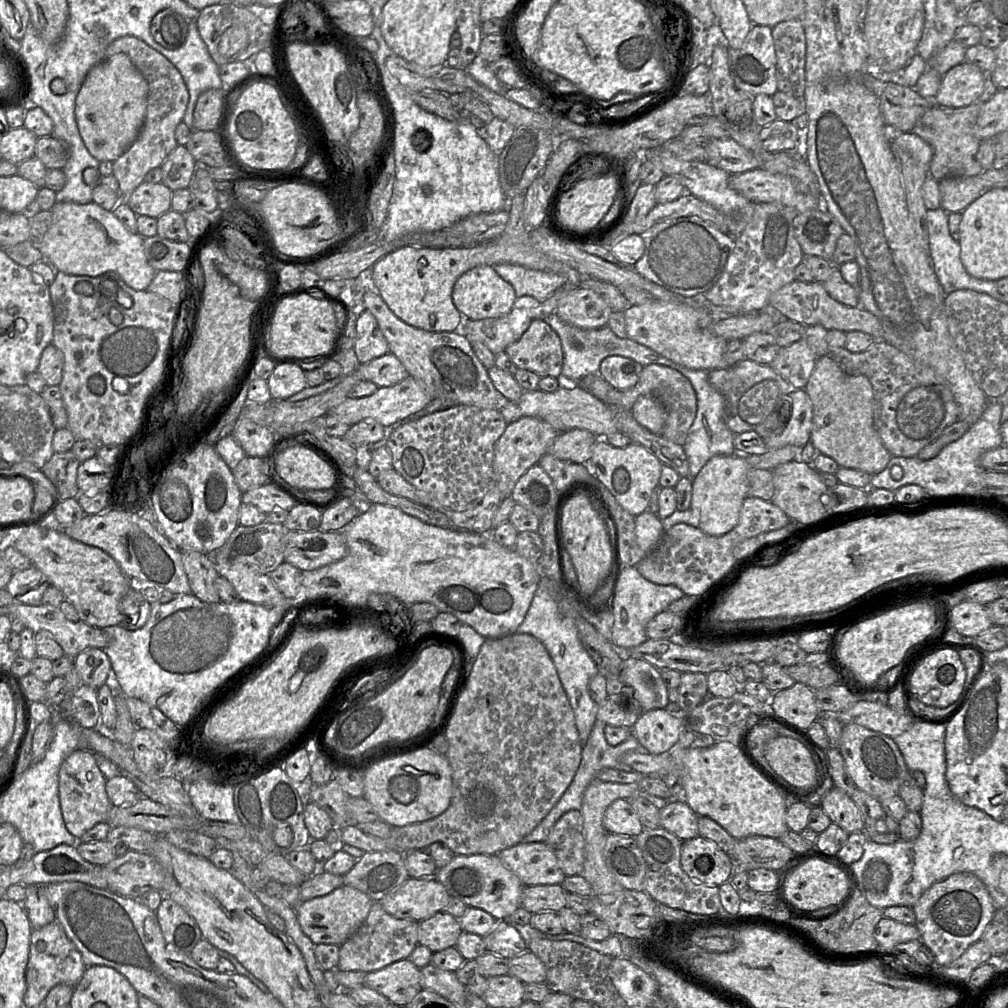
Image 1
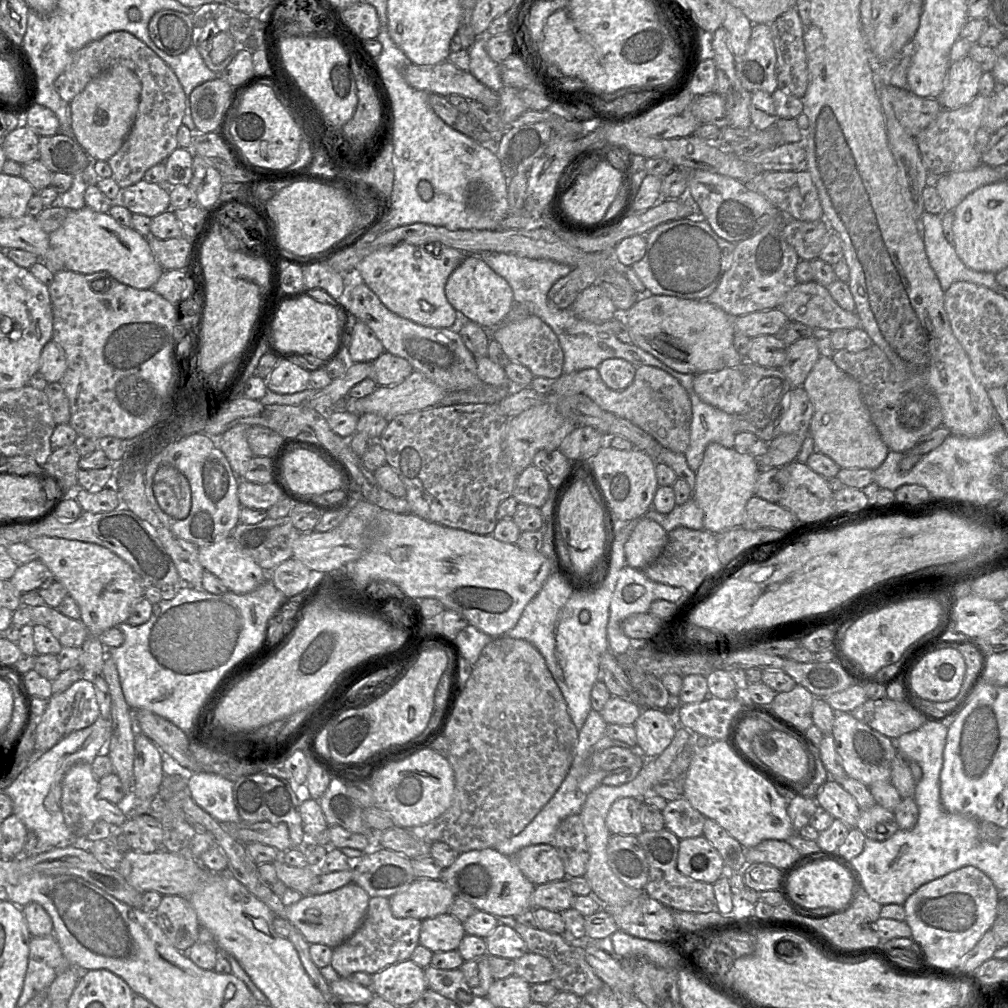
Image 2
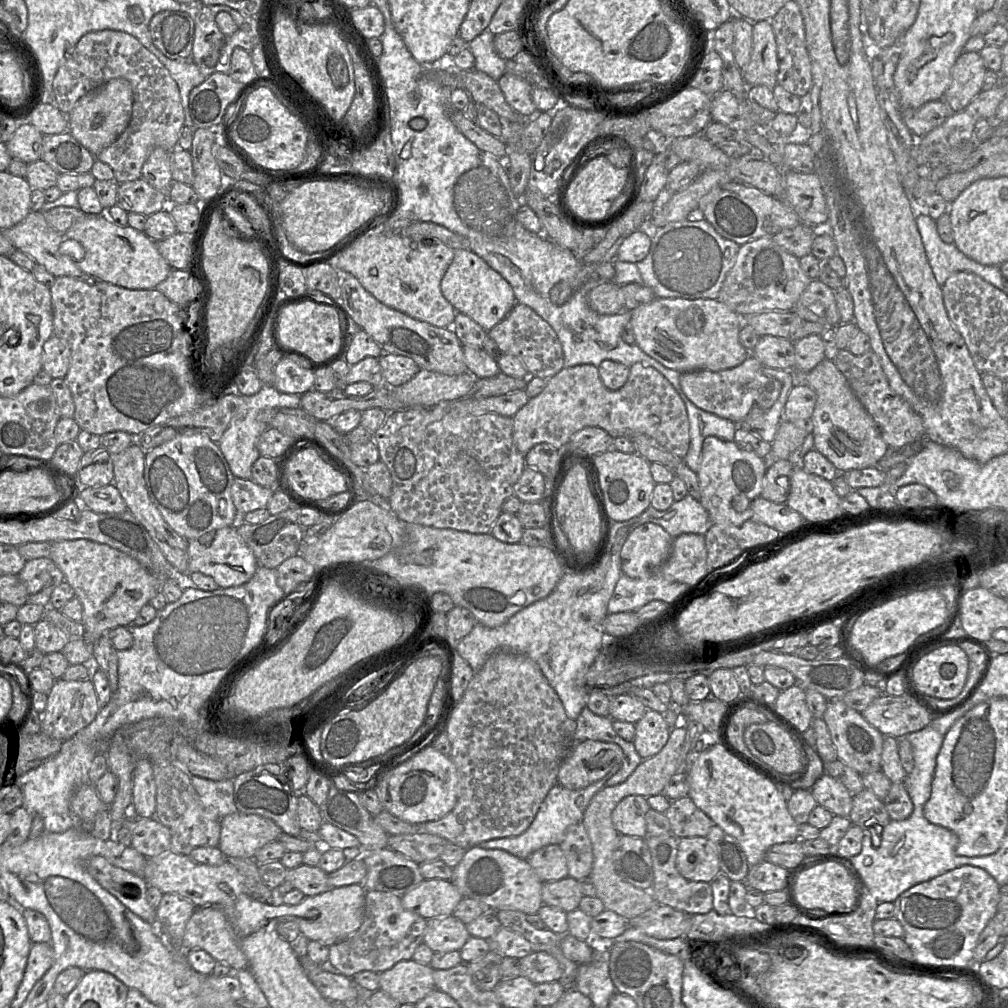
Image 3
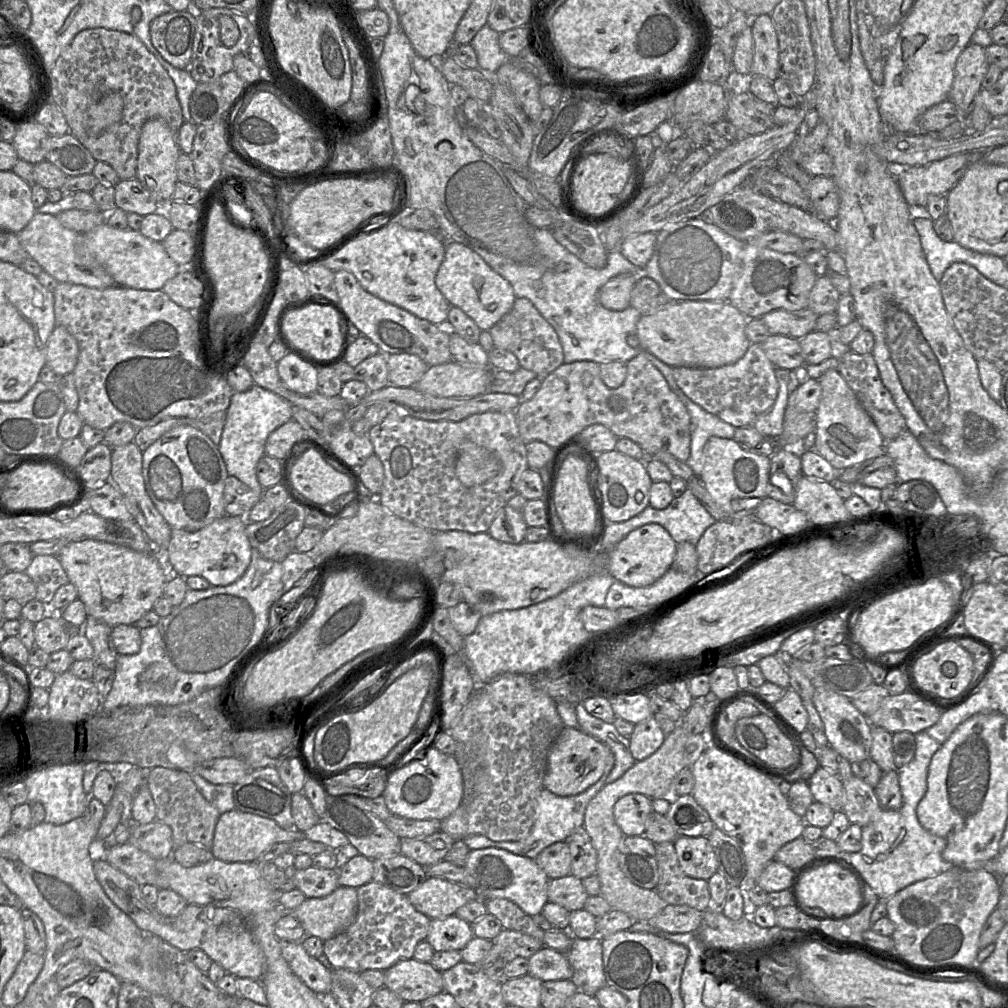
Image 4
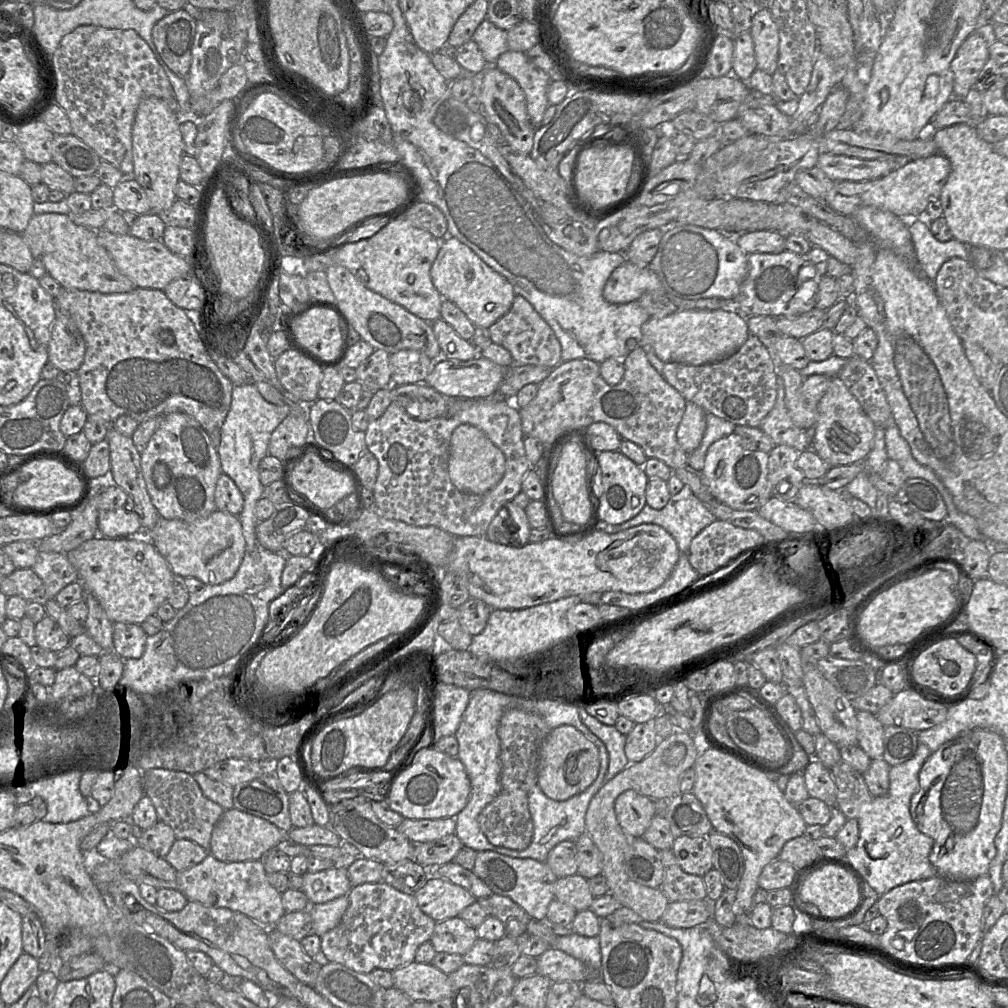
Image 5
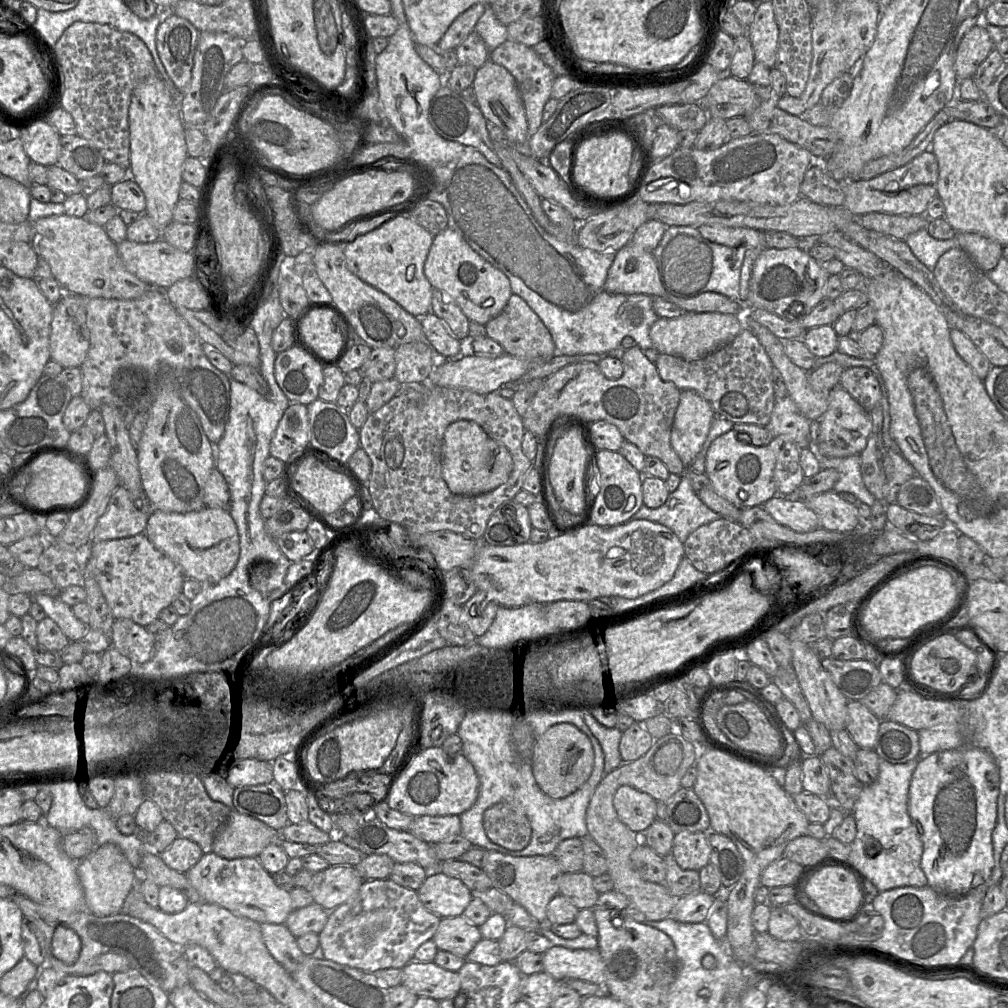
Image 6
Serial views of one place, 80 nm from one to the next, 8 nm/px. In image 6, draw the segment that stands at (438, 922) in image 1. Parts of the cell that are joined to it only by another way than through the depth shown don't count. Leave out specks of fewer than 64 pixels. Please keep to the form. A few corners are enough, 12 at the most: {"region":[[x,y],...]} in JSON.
{"region":[[464,916],[442,918],[432,940],[466,958],[482,939]]}

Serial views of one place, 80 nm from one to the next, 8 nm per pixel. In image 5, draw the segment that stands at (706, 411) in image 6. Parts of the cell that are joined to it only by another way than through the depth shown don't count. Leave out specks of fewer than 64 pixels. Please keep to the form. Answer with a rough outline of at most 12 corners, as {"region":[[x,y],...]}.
{"region":[[686,401],[676,431],[689,455],[701,443],[706,411]]}

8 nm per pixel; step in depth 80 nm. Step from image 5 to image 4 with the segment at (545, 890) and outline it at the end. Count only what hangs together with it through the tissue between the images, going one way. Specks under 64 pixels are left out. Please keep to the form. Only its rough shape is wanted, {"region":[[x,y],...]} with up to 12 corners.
{"region":[[497,848],[470,850],[467,886],[507,899],[531,917],[550,879],[535,860]]}

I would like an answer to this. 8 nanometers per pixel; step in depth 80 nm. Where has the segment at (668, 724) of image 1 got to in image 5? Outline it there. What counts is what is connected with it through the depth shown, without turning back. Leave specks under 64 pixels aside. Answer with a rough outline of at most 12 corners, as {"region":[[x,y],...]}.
{"region":[[653,721],[635,724],[626,735],[629,763],[642,761],[658,740]]}

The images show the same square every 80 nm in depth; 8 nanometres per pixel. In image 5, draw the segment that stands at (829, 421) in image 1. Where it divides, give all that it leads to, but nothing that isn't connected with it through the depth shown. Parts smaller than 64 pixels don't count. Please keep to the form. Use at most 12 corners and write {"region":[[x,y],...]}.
{"region":[[839,376],[818,403],[812,449],[862,462],[876,426]]}

